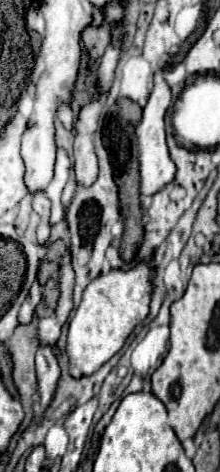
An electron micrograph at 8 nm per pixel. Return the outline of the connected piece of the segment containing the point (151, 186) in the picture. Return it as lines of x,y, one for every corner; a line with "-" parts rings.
155,76
155,88
149,96
147,106
143,108
141,124
137,126
137,144
139,144
139,174
141,174
141,194
153,196
175,180
175,164
169,156
165,144
165,112
171,106
171,90
163,76

